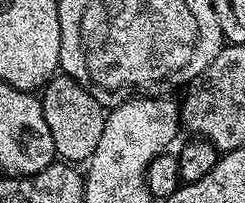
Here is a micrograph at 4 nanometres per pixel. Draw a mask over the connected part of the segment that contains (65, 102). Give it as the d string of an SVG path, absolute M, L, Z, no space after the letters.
M64 75L52 77L43 86L43 92L39 98L48 130L51 131L54 139L56 156L65 163L88 162L103 135L106 110L78 81Z

